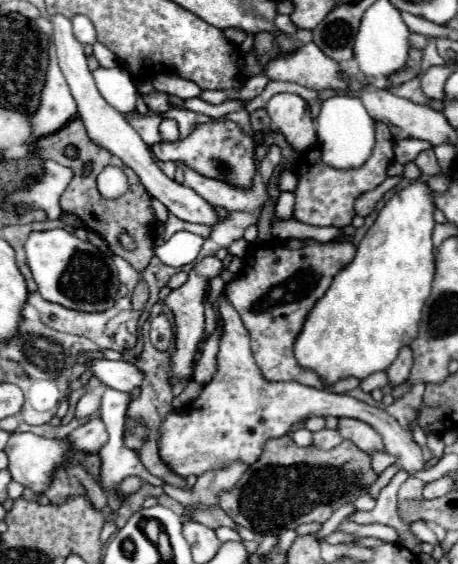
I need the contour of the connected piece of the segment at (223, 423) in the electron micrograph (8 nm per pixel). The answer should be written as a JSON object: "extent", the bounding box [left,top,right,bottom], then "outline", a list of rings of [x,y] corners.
{"extent":[160,298,426,474],"outline":[[[226,298],[220,300],[218,312],[224,320],[224,330],[220,338],[216,376],[204,384],[200,398],[196,398],[190,408],[172,412],[160,428],[160,456],[176,474],[204,474],[208,470],[224,468],[234,460],[252,464],[260,456],[264,442],[288,434],[292,424],[306,422],[312,416],[346,416],[362,420],[382,436],[386,452],[396,456],[400,470],[414,472],[426,468],[422,450],[414,442],[412,434],[384,408],[370,406],[348,394],[310,388],[300,382],[268,382],[254,364],[248,346],[248,330],[244,328],[240,314],[236,314],[234,306]]]}

